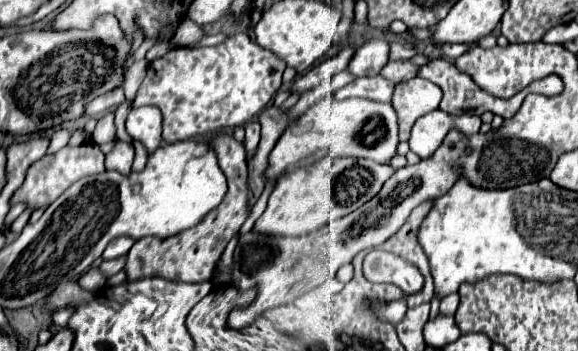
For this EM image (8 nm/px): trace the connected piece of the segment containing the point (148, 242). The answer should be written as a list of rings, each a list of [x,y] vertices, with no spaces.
[[[216,134],[208,142],[208,146],[216,152],[220,168],[228,178],[228,192],[224,200],[220,202],[220,206],[216,206],[216,210],[206,214],[204,220],[194,228],[188,228],[164,240],[154,236],[136,240],[126,256],[126,266],[124,266],[126,280],[150,278],[156,274],[160,274],[160,278],[176,278],[178,282],[208,282],[212,278],[216,260],[220,258],[226,244],[234,238],[234,234],[240,230],[240,226],[246,222],[250,214],[250,206],[248,206],[250,188],[248,188],[248,158],[246,158],[244,144],[238,142],[234,136]]]

